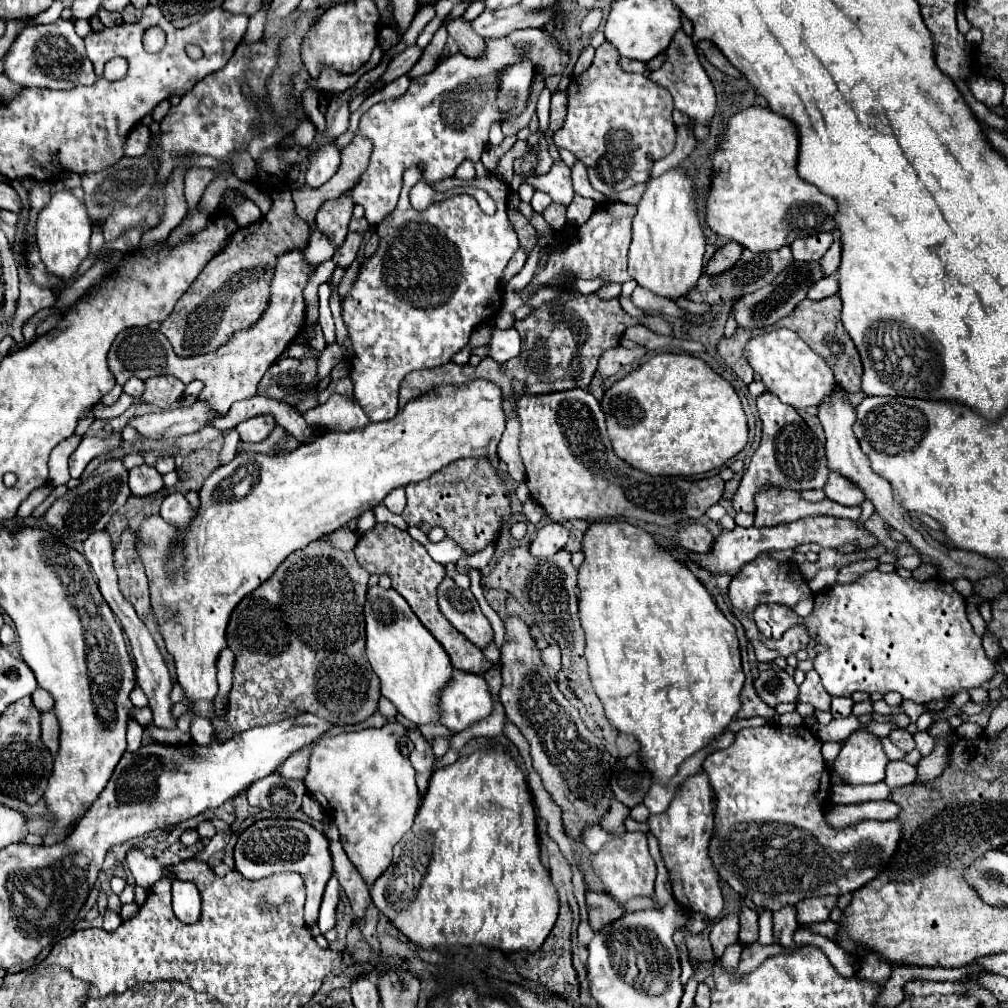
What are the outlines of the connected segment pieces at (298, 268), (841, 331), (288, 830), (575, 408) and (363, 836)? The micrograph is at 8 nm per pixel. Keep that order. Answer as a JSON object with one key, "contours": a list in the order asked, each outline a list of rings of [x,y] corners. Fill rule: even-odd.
{"contours":[[[[293,250],[279,258],[273,282],[271,282],[271,302],[261,320],[237,334],[221,346],[217,352],[205,354],[205,356],[191,356],[191,358],[179,358],[167,338],[159,330],[149,328],[127,328],[123,330],[111,350],[109,350],[109,368],[117,378],[117,384],[125,384],[129,378],[141,378],[147,380],[151,376],[171,374],[183,382],[201,380],[207,390],[201,390],[197,400],[207,402],[215,414],[227,414],[229,406],[237,400],[245,400],[255,396],[257,384],[267,372],[267,368],[283,354],[283,350],[297,338],[297,334],[305,328],[305,296],[303,290],[309,282],[309,278],[315,272],[315,264],[309,264],[305,260],[305,254],[301,250]]],[[[829,296],[829,298],[823,298],[819,302],[813,302],[813,300],[805,298],[795,306],[795,310],[785,320],[777,322],[775,328],[791,328],[791,330],[795,330],[805,340],[805,344],[809,348],[813,348],[813,352],[817,352],[831,366],[835,382],[839,386],[843,386],[843,390],[859,392],[863,366],[861,366],[861,360],[859,360],[859,354],[855,350],[853,340],[849,338],[847,330],[841,324],[839,314],[841,314],[841,298],[839,296]]],[[[259,820],[249,826],[235,844],[235,868],[249,880],[261,880],[275,872],[297,872],[303,876],[307,886],[307,902],[305,902],[305,922],[313,926],[319,916],[321,896],[327,880],[333,874],[329,840],[315,830],[313,826],[301,820]]],[[[577,388],[577,390],[565,390],[565,392],[557,392],[557,394],[523,394],[519,398],[519,418],[521,418],[521,440],[519,440],[519,450],[521,450],[521,458],[523,458],[523,464],[525,464],[525,470],[527,470],[527,488],[529,488],[529,494],[531,498],[545,510],[545,514],[553,520],[553,522],[563,522],[563,520],[573,520],[573,518],[581,518],[581,520],[587,520],[587,522],[595,522],[595,520],[607,520],[607,518],[635,518],[635,520],[643,520],[643,522],[649,522],[649,524],[657,524],[657,526],[665,526],[665,528],[671,528],[679,522],[695,522],[697,518],[701,518],[709,506],[717,504],[721,494],[723,494],[723,480],[721,476],[711,476],[711,478],[703,478],[703,480],[685,480],[685,478],[679,478],[679,476],[651,476],[651,474],[645,474],[633,466],[629,466],[625,460],[617,458],[615,452],[613,452],[613,446],[609,442],[609,436],[607,436],[607,428],[605,428],[605,416],[603,416],[603,410],[599,406],[599,402],[583,388]]],[[[393,722],[383,728],[365,728],[321,738],[313,748],[305,776],[307,792],[333,816],[347,858],[369,886],[391,864],[393,846],[411,830],[419,808],[415,770],[409,758],[397,748],[401,736],[405,736],[405,726]]]]}

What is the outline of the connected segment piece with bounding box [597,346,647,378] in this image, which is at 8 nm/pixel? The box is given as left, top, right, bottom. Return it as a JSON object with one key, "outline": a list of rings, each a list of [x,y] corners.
{"outline":[[[617,346],[617,348],[611,348],[611,350],[605,350],[605,354],[601,354],[599,358],[599,366],[597,366],[597,376],[601,378],[607,378],[607,376],[613,376],[619,368],[639,360],[647,350],[643,346],[637,346],[637,348],[623,348],[623,346]]]}

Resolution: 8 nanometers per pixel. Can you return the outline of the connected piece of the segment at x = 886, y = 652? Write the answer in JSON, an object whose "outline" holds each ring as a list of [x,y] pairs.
{"outline":[[[869,570],[851,584],[835,584],[827,592],[815,594],[815,608],[811,616],[801,618],[789,606],[783,604],[759,604],[755,608],[755,622],[759,630],[777,640],[781,632],[793,626],[807,628],[809,636],[819,644],[827,644],[827,652],[817,654],[813,668],[819,672],[825,690],[831,696],[851,696],[853,692],[899,692],[903,698],[917,704],[929,704],[943,696],[955,696],[961,688],[971,690],[985,686],[995,674],[995,662],[985,656],[981,638],[973,634],[973,628],[965,614],[965,598],[939,578],[917,582],[915,578],[899,578],[897,572]]]}

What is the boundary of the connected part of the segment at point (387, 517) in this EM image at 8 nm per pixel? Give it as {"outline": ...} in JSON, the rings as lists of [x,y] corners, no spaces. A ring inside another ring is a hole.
{"outline":[[[383,504],[375,506],[375,508],[373,508],[373,514],[375,514],[375,520],[377,520],[377,522],[391,522],[391,524],[395,524],[397,528],[401,528],[401,526],[405,524],[405,522],[401,520],[401,516],[397,516],[397,514],[389,512]]]}

